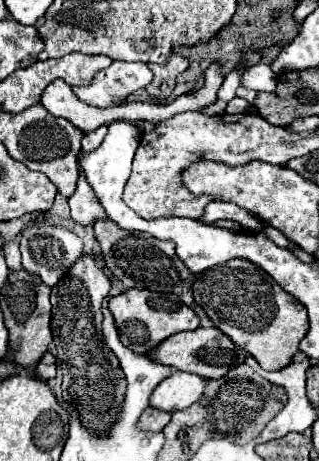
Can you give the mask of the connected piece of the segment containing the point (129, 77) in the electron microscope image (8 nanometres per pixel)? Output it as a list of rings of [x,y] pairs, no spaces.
[[[113,61],[111,67],[97,73],[93,85],[73,87],[77,97],[89,105],[111,107],[121,105],[129,93],[143,89],[151,83],[153,73],[147,63],[123,63]]]

